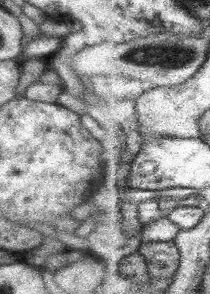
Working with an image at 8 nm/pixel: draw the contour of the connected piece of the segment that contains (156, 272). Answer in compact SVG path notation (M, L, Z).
M174 240L138 243L135 247L145 257L152 277L171 278L177 272L182 254Z

